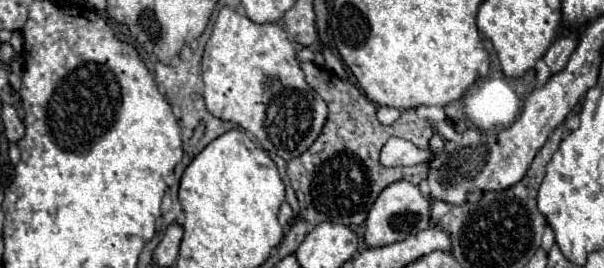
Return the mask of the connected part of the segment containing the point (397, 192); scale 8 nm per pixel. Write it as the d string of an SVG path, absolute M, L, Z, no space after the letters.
M407 180L393 182L379 194L365 220L365 242L369 246L387 246L405 240L407 236L413 236L429 228L429 210L431 210L431 202L421 194L421 190L415 184Z

